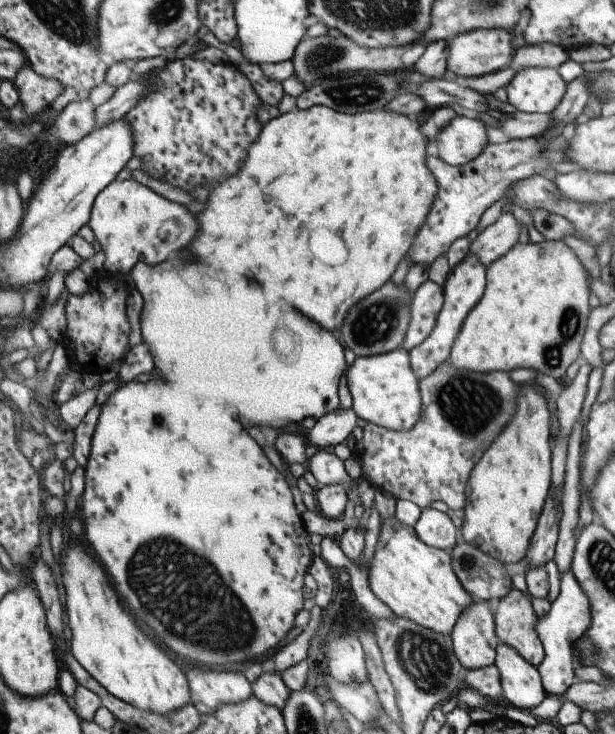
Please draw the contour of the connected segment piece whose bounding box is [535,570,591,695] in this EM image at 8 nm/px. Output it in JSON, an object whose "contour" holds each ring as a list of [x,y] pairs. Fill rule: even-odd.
{"contour":[[[563,572],[560,578],[559,594],[550,604],[549,612],[537,616],[535,632],[543,646],[543,660],[536,667],[543,687],[551,695],[562,695],[576,679],[573,675],[575,668],[571,662],[571,644],[580,638],[591,624],[589,602],[586,594],[579,588],[572,572]]]}

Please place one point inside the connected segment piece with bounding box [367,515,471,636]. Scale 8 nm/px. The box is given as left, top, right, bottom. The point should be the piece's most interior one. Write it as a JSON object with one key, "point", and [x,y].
{"point":[415,581]}

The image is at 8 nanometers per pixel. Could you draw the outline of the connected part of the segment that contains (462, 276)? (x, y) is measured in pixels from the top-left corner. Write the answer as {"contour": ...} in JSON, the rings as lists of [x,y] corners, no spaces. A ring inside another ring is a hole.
{"contour":[[[467,252],[464,259],[448,272],[442,285],[443,306],[441,306],[441,312],[437,314],[435,326],[429,332],[427,338],[424,338],[417,346],[409,350],[409,366],[415,378],[420,379],[431,374],[436,366],[448,360],[451,344],[453,344],[453,340],[455,340],[455,336],[457,336],[457,332],[461,328],[461,322],[465,320],[465,316],[471,312],[471,308],[479,302],[483,294],[485,271],[486,268],[479,262],[479,258],[475,254]]]}

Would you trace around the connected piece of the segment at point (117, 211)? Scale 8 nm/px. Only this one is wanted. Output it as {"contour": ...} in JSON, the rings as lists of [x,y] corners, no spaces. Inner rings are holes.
{"contour":[[[131,179],[112,180],[92,202],[87,221],[94,238],[104,254],[102,266],[112,275],[129,275],[141,254],[147,266],[155,266],[167,258],[169,252],[185,246],[193,234],[193,216],[181,208],[183,204],[171,202],[153,190]]]}

